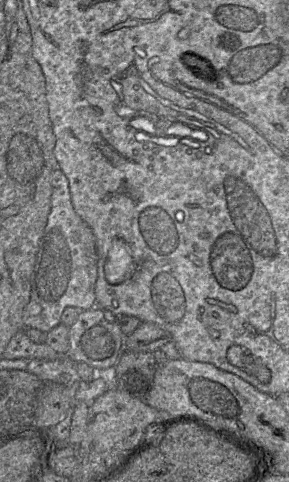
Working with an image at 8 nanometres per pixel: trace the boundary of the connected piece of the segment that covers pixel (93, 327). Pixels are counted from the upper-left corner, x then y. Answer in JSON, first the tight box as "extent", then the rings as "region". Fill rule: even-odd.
{"extent":[65,307,124,370],"region":[[[93,307],[81,311],[69,328],[69,348],[65,355],[75,362],[83,362],[94,370],[113,367],[124,351],[124,340],[118,317],[108,310]]]}

